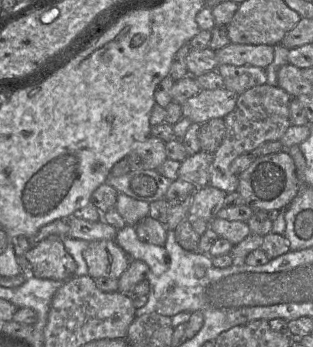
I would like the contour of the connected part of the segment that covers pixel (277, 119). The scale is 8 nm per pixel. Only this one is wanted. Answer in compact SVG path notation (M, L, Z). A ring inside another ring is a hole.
M263 84L254 86L237 97L234 109L224 118L225 134L221 144L212 154L209 185L225 193L238 188L238 176L231 171L231 163L240 155L249 153L261 144L280 141L289 122L289 102L291 96L278 85Z

